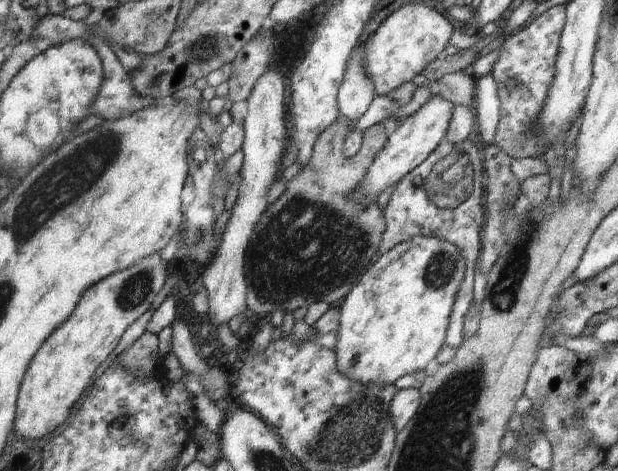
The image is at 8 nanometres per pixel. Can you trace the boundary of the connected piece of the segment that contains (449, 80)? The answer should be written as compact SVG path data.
M468 71L445 74L435 82L434 91L455 106L463 106L471 111L474 109L476 79Z

